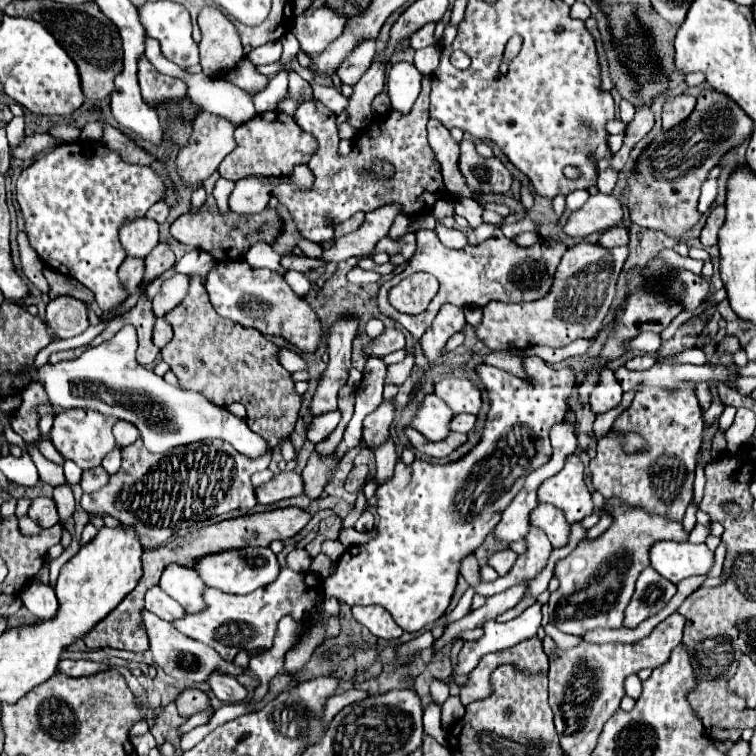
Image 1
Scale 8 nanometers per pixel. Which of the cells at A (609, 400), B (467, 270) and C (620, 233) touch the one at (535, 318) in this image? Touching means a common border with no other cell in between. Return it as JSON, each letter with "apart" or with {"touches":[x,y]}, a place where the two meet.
{"A":"apart","B":{"touches":[536,298]},"C":{"touches":[610,248]}}

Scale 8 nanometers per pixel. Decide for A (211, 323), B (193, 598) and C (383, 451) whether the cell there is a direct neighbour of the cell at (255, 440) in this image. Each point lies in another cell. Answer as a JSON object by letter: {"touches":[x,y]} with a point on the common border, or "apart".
{"A":{"touches":[203,396]},"B":"apart","C":"apart"}

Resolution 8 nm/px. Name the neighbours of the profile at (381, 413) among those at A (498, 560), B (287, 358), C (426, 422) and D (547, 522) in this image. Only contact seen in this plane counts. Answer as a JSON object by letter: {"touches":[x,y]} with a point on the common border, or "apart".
{"A":"apart","B":"apart","C":"apart","D":"apart"}

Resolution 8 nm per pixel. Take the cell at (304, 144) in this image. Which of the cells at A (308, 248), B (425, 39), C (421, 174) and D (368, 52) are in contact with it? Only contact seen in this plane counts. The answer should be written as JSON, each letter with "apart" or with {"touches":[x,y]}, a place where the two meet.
{"A":"apart","B":"apart","C":{"touches":[307,132]},"D":"apart"}

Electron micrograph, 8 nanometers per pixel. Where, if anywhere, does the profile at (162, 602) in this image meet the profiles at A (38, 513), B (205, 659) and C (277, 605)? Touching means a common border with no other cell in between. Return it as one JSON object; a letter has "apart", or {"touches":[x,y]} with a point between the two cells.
{"A":"apart","B":{"touches":[157,615]},"C":{"touches":[178,617]}}

